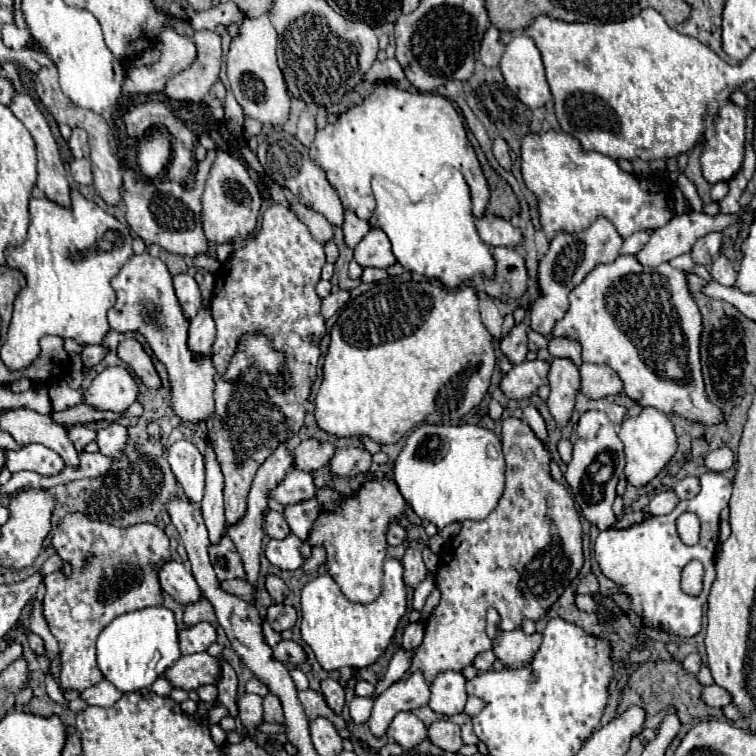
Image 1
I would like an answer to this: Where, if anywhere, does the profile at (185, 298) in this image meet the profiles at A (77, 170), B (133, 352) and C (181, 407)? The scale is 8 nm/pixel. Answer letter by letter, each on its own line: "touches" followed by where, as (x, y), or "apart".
A: apart
B: apart
C: touches (179, 300)

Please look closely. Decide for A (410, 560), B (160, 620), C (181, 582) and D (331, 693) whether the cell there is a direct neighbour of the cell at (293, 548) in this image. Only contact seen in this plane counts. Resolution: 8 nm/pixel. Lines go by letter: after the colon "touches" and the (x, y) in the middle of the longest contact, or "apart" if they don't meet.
A: apart
B: apart
C: apart
D: apart

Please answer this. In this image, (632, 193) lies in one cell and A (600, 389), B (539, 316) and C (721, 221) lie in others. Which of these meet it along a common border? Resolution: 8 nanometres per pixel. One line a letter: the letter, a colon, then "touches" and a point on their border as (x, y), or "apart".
A: apart
B: touches (589, 226)
C: touches (665, 223)

